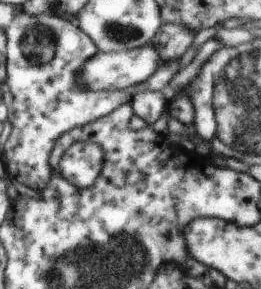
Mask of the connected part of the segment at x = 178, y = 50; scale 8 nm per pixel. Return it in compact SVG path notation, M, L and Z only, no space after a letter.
M179 23L164 24L161 31L152 41L152 45L159 47L159 55L163 62L181 59L195 41L195 31L189 31L187 27Z

